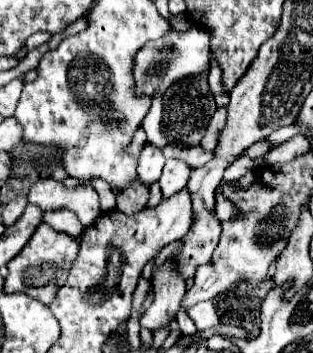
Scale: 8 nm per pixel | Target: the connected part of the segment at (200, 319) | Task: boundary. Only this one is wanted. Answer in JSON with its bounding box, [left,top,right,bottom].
[187,300,219,332]

